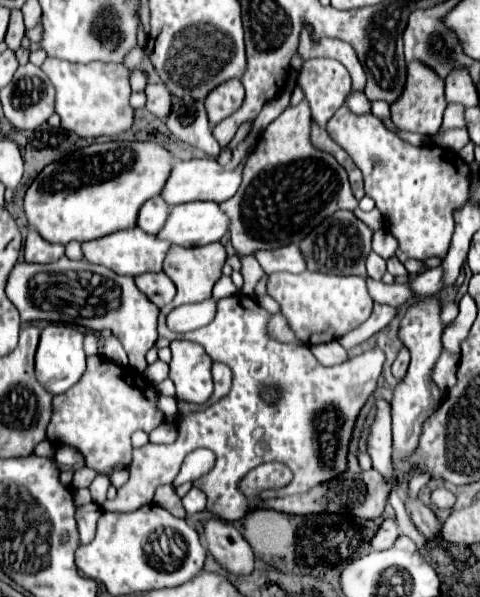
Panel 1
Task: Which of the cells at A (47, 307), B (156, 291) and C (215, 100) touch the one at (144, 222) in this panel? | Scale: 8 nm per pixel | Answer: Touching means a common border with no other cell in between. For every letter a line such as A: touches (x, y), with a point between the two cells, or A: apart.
A: apart
B: apart
C: apart

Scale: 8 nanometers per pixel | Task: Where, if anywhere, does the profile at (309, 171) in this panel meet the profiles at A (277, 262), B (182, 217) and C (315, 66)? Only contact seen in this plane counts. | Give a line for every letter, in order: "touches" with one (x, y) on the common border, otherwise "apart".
A: touches (274, 248)
B: touches (226, 215)
C: touches (309, 107)

